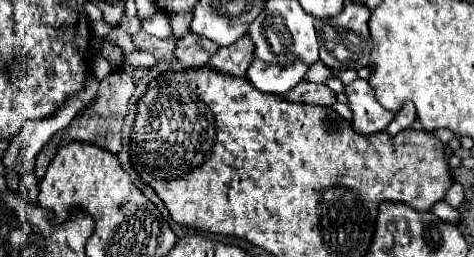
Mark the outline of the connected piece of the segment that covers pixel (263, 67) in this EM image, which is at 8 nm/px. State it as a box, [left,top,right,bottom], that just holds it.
[245,60,309,94]

